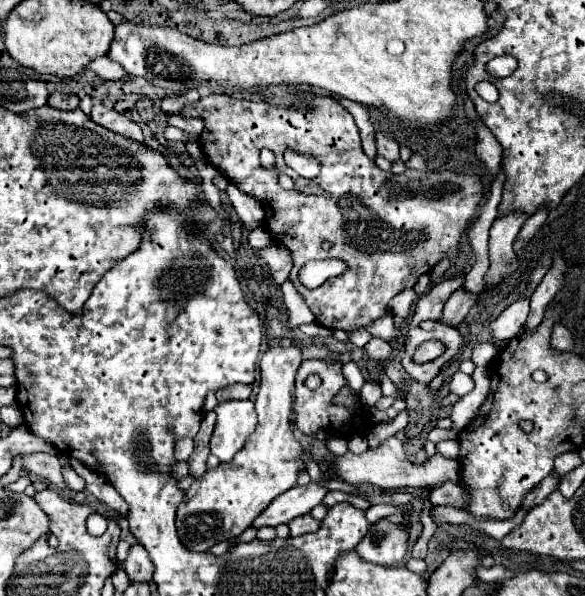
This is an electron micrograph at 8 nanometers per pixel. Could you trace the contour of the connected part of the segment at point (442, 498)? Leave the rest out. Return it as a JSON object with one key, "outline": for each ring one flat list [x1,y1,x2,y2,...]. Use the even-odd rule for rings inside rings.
{"outline":[[445,483,445,485,439,485,433,489,433,493,429,495,429,499,433,501,433,505,453,505,457,509,461,509,463,499,467,499,463,495,463,489,457,485,457,483]]}

